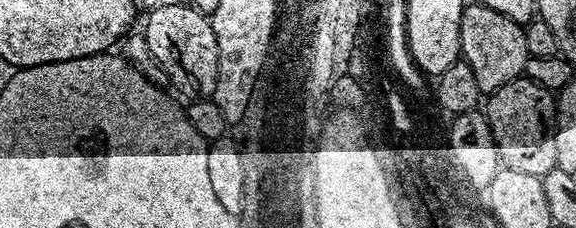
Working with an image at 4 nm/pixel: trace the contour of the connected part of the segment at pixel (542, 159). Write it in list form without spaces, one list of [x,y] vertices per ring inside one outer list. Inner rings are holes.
[[[519,77],[512,79],[487,96],[488,124],[500,154],[500,162],[504,167],[515,169],[517,173],[530,173],[543,177],[556,166],[558,149],[553,151],[538,151],[542,147],[538,133],[540,133],[540,119],[545,119],[547,125],[542,125],[544,135],[553,135],[554,99],[550,92],[540,87],[532,79]]]

